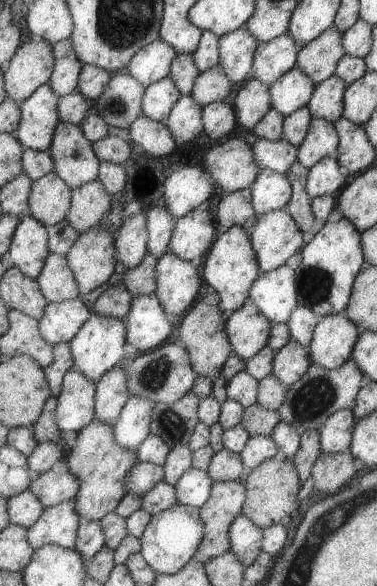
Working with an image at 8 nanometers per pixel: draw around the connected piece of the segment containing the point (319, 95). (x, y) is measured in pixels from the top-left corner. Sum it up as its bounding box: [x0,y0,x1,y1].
[307,76,347,123]

